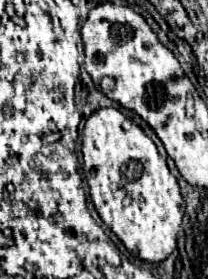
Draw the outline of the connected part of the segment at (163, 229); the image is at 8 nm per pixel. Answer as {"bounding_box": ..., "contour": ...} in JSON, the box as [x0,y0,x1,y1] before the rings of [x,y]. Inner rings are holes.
{"bounding_box":[82,108,184,262],"contour":[[[116,108],[96,110],[82,130],[84,176],[102,222],[120,238],[128,252],[146,262],[162,262],[176,250],[184,200],[178,180],[170,174],[156,144]]]}

